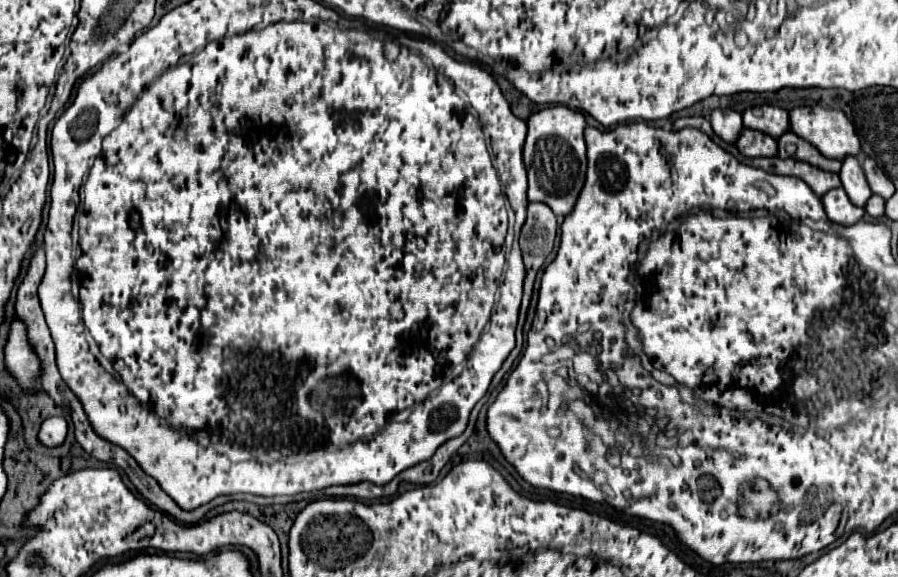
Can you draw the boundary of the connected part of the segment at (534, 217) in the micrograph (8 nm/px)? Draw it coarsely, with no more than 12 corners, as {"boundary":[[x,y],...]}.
{"boundary":[[530,202],[520,232],[526,266],[522,308],[532,298],[536,272],[552,252],[554,212]]}

